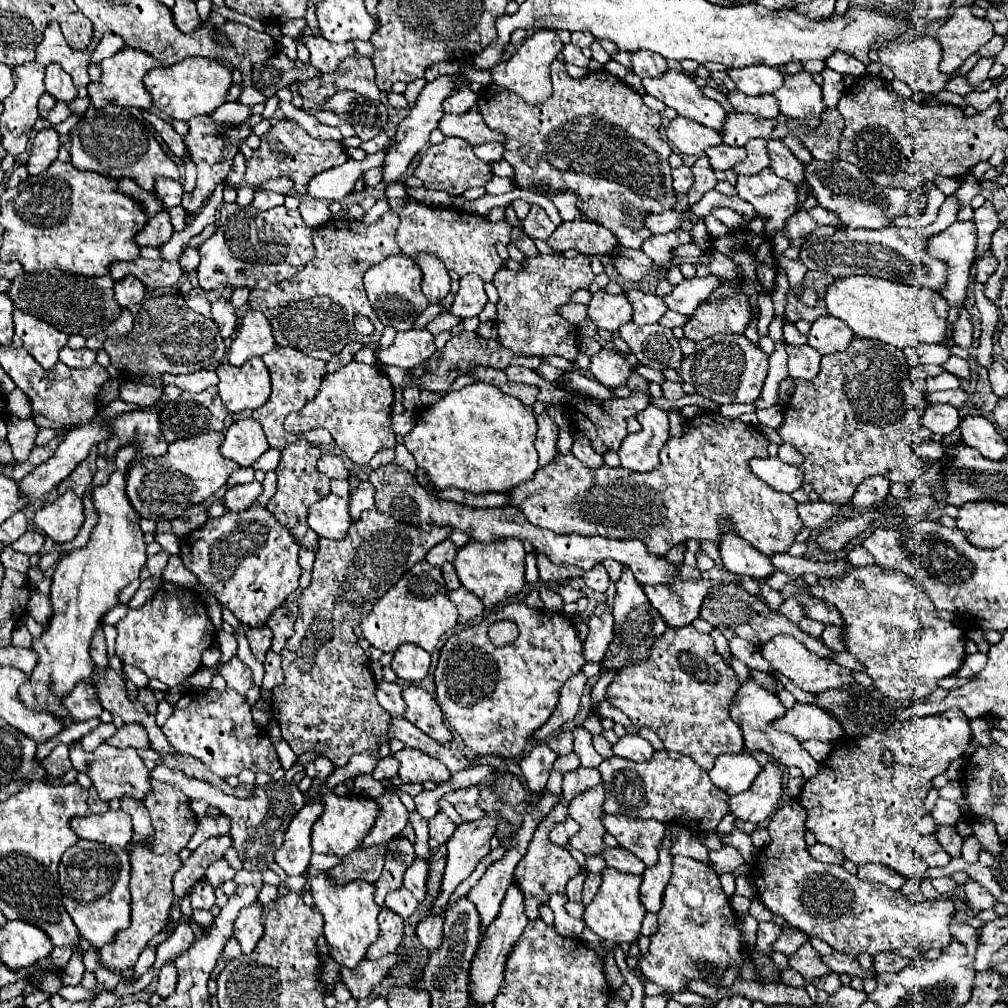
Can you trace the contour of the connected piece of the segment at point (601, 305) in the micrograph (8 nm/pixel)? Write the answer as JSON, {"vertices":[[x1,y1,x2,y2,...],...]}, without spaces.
{"vertices":[[604,290,592,294,588,304,588,318,594,320,598,328,616,332,622,324,632,320,632,306,624,294,610,296]]}

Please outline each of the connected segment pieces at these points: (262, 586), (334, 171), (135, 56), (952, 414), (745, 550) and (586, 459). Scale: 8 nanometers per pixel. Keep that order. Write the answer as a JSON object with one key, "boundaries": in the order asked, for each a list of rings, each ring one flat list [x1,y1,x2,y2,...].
{"boundaries":[[[252,504,244,512,226,512,224,516,212,518,202,528,186,534,182,538,180,558,184,566,192,574,196,574,196,578,206,588,210,588,218,596,218,600,248,628,266,626,272,612,280,608,284,600,298,588,298,580,302,574,296,542,292,542,288,530,284,530,284,526,280,526,280,522,276,522,276,518,260,504]],[[384,152,374,154,374,156,366,156,362,162,348,160,342,166,324,170,308,180,306,194,316,200,344,198,346,194,350,194,354,190,354,184,364,170,368,170,372,166,382,166,382,162,384,162]],[[124,46,112,58,106,58,100,66,102,66,102,82,100,82,100,86,88,86,88,96,90,96,90,100,92,100,92,104,96,108,116,104,116,106,134,106,134,108,148,110,152,106,152,96,144,88,142,78,150,68,160,66,160,62,156,58,152,58,148,52,136,50,132,46]],[[928,404,924,410,920,426,932,430,934,434,948,434,958,428,960,414,954,406,950,404]],[[720,516,718,520,718,528,720,528,720,558,722,558,722,566,732,572,732,574,746,574,754,580,758,578,766,578,770,576,772,570,772,562,768,556,760,554,754,546,750,546,744,538,740,538,736,534,736,530,732,528,732,520,728,516]],[[576,432,576,434,574,434,572,454,574,454,574,456,576,456,584,466,588,466,588,468,598,470,598,468,602,468,602,466,604,466,602,456,600,456,600,454,596,454,596,452,592,450,592,446,588,444,588,438,584,438,584,434,580,434,580,432]]]}

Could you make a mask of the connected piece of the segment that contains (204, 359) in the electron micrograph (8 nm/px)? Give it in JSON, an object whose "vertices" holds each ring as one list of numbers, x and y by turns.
{"vertices":[[180,294,150,296,140,304,134,328,126,336,112,336,104,342,112,366,122,378,164,390,162,374,190,374,196,370,216,370,226,354,218,324,186,306]]}

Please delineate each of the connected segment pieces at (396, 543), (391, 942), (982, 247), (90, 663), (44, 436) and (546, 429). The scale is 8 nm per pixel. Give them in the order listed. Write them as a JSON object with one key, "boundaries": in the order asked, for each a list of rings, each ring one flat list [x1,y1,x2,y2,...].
{"boundaries":[[[370,510,368,514,360,516,360,520,352,522,348,538,340,542,320,538,312,582,306,590,300,592,296,600,298,618,294,624,294,634,286,640,286,646,280,652,286,678,272,690,270,700,272,714,282,730,282,738,290,744,296,756,316,750,334,766,346,766,350,756,360,752,380,756,380,734,390,728,392,716,376,702,376,680,370,670,370,662,364,656,364,650,358,646,358,638,352,630,366,614,370,614,376,600,382,598,382,594,386,594,406,570,424,560,430,548,446,540,450,532,452,528,448,526,436,526,430,534,424,534,420,528,392,520,388,514,382,514,378,510]],[[382,906,380,914,378,914,378,922,380,922,380,936,366,952,368,960,378,960,386,954,392,954,398,948,398,944,402,942,404,920,396,912,388,910,388,906]],[[986,200,980,208,974,210,974,224,978,228,978,246,976,246,976,256,984,254,990,248,990,236,998,228,998,210,990,200]],[[128,444,116,452,116,470,102,486,92,488,92,504,98,512,98,522,92,528,90,540,84,548,72,550,62,556,52,574,52,616,44,626,42,636,32,640,32,650,38,654,38,664,20,686,20,700,32,710,48,710,64,724,72,718,62,700,74,690,78,682,96,686,94,660,90,656,90,642,94,632,102,626,102,618,108,610,120,604,118,594,132,580,138,578,146,566,146,542,140,528,140,516,126,494,128,462,138,456,138,446]],[[42,428,36,436,36,446,42,446,42,444,48,444,52,438,56,436,66,436,72,428,62,428,62,430,50,430,50,428]],[[538,416,538,438,534,442,538,454,540,454,540,468,546,468,558,454,556,442,558,442,558,426,546,416]]]}

